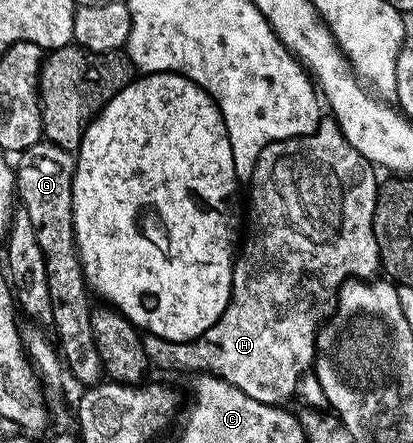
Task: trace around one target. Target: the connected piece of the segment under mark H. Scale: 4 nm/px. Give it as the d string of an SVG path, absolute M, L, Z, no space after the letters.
M325 116L321 119L320 126L313 134L304 134L298 138L288 138L287 140L279 140L267 144L267 148L263 148L263 152L259 152L259 160L255 164L255 172L252 178L247 183L249 189L249 231L245 234L245 243L240 243L239 253L236 255L233 264L233 291L229 297L227 308L223 312L223 316L219 316L219 320L215 320L215 324L211 324L211 328L207 328L207 332L203 332L198 338L193 339L192 342L168 342L154 334L145 334L142 337L141 343L143 344L143 352L147 352L147 360L150 367L156 368L158 366L161 370L197 370L193 372L204 372L207 374L215 374L217 377L227 380L235 388L239 388L239 392L247 392L247 396L251 396L251 400L259 400L259 404L271 404L272 406L280 406L288 403L288 398L291 399L296 395L296 385L299 384L299 378L311 370L317 357L317 331L321 329L323 323L328 319L336 301L337 291L343 282L350 280L369 280L374 277L373 273L378 273L381 270L381 257L379 256L379 244L375 240L375 232L373 231L373 217L375 216L375 200L377 199L377 187L379 185L379 177L377 178L378 171L375 169L372 162L369 162L359 152L355 152L355 148L351 148L349 141L343 136L343 132L337 126L337 121L332 116Z

